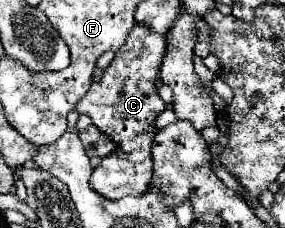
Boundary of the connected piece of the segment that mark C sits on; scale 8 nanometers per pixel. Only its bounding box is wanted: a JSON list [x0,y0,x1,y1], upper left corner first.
[75,24,165,200]

